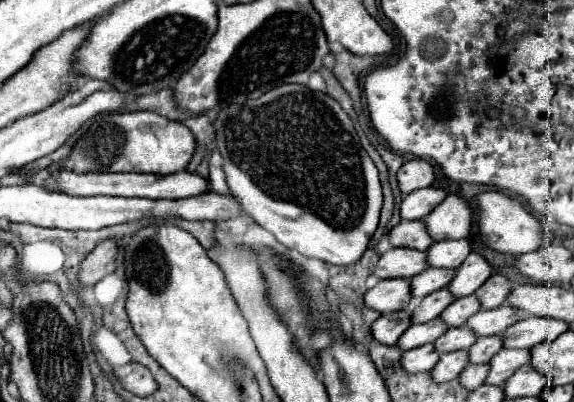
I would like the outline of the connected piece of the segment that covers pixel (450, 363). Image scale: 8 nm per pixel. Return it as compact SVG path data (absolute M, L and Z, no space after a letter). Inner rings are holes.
M452 351L452 353L442 353L438 365L430 371L434 383L446 383L456 379L464 367L468 365L468 351Z

